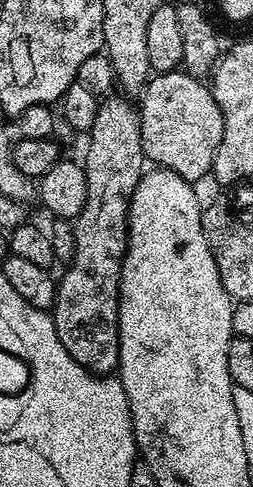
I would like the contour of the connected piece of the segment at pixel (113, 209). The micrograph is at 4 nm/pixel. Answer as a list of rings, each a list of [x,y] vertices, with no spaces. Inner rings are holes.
[[[108,97],[100,104],[98,117],[88,139],[88,152],[82,158],[86,177],[86,201],[84,208],[74,220],[74,253],[67,264],[68,272],[59,276],[56,285],[56,304],[50,314],[62,345],[83,367],[93,373],[112,373],[120,365],[120,330],[118,309],[120,308],[120,270],[128,248],[128,203],[141,176],[146,170],[144,144],[140,142],[140,113],[124,99]]]

